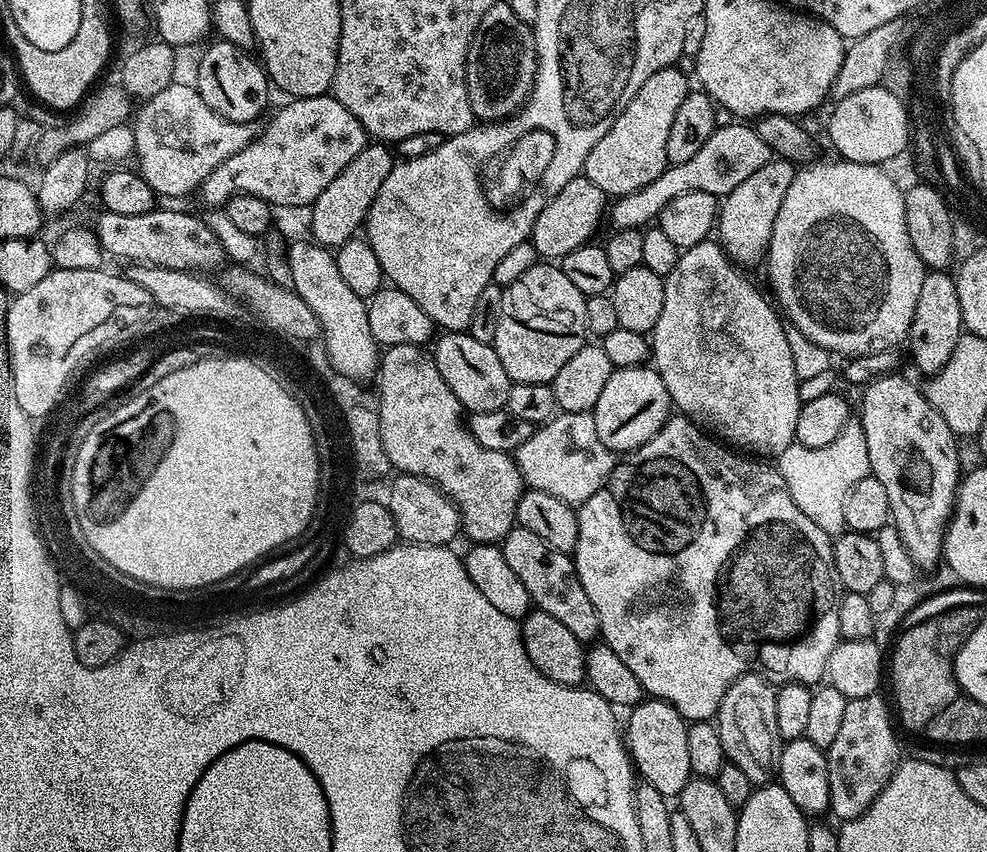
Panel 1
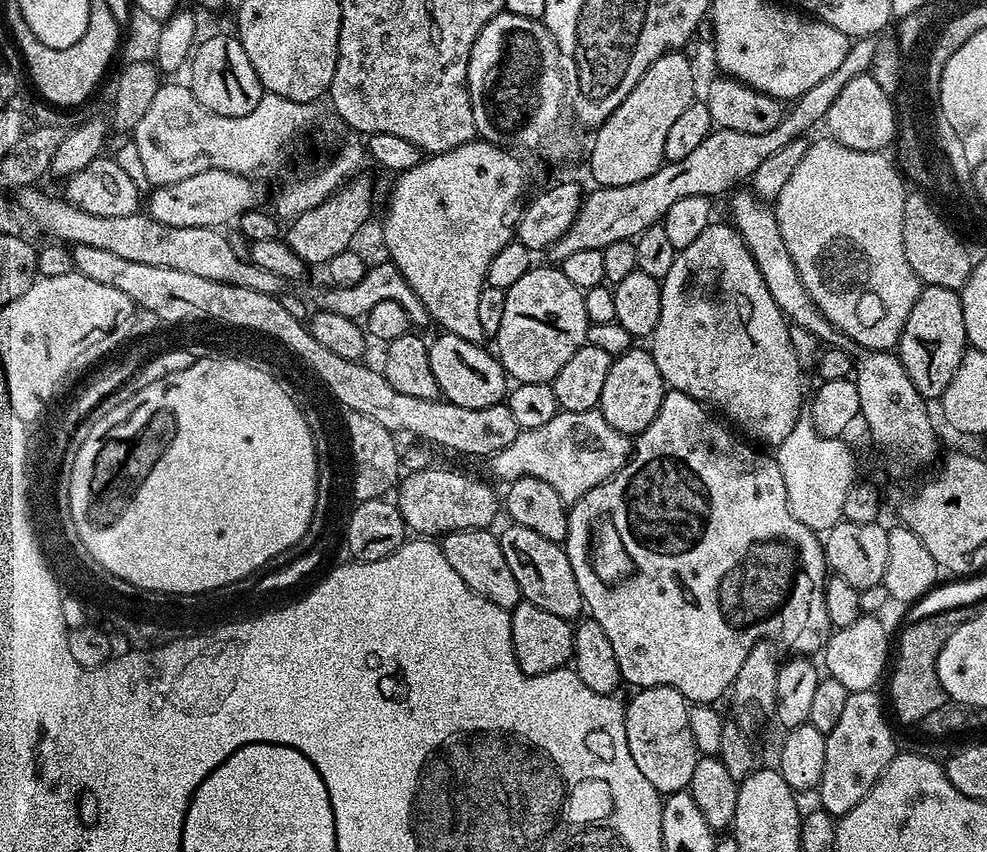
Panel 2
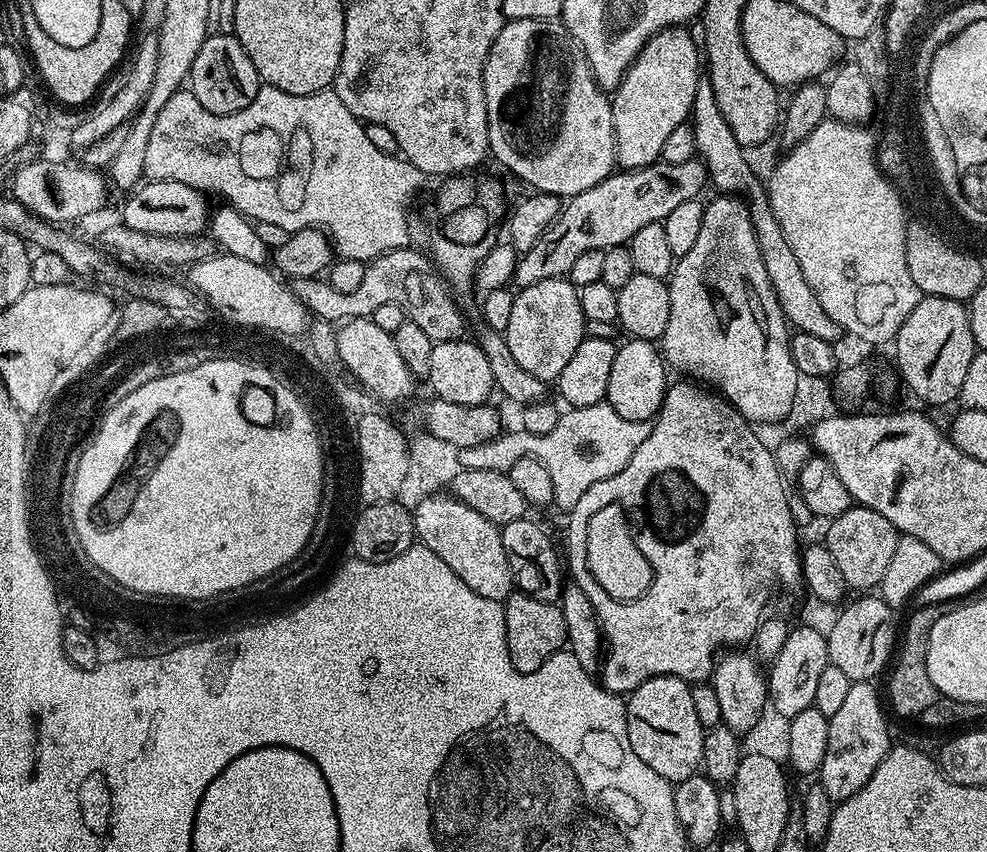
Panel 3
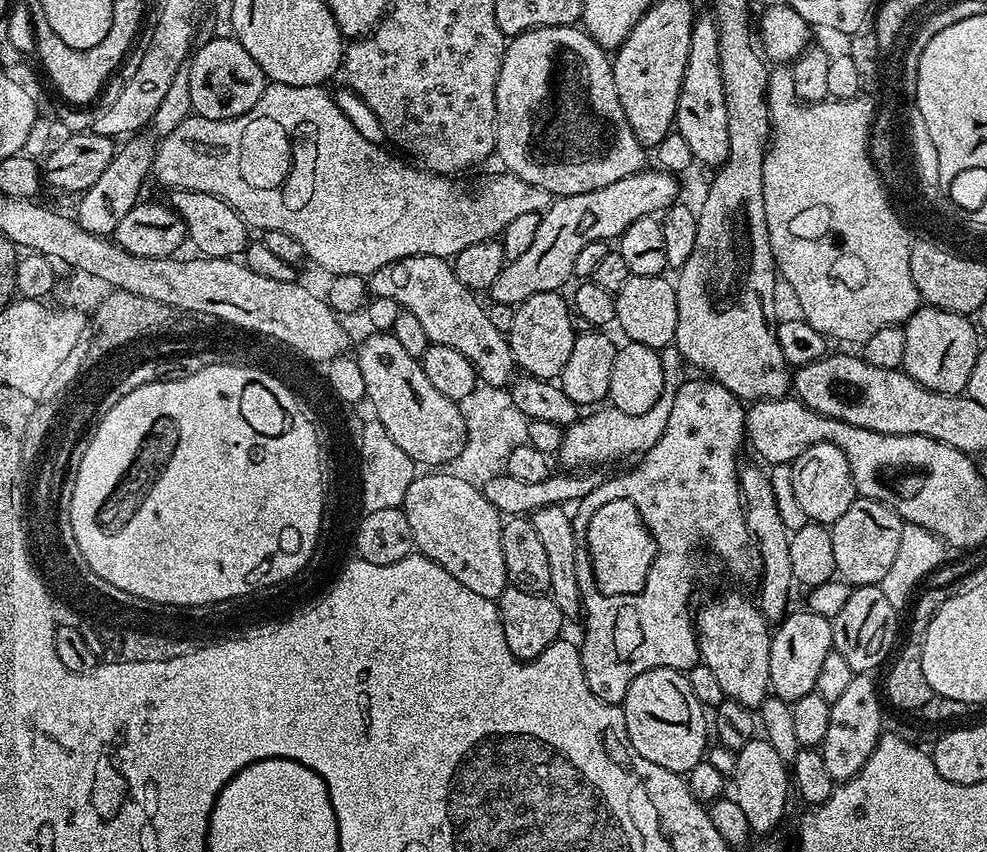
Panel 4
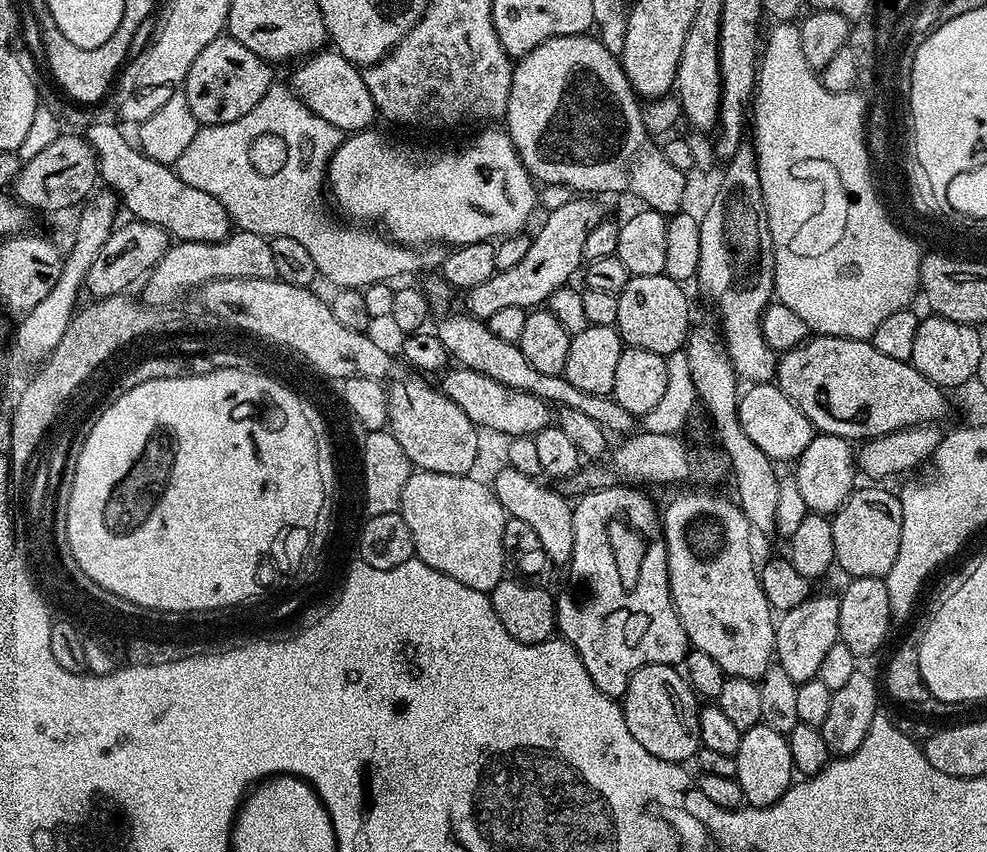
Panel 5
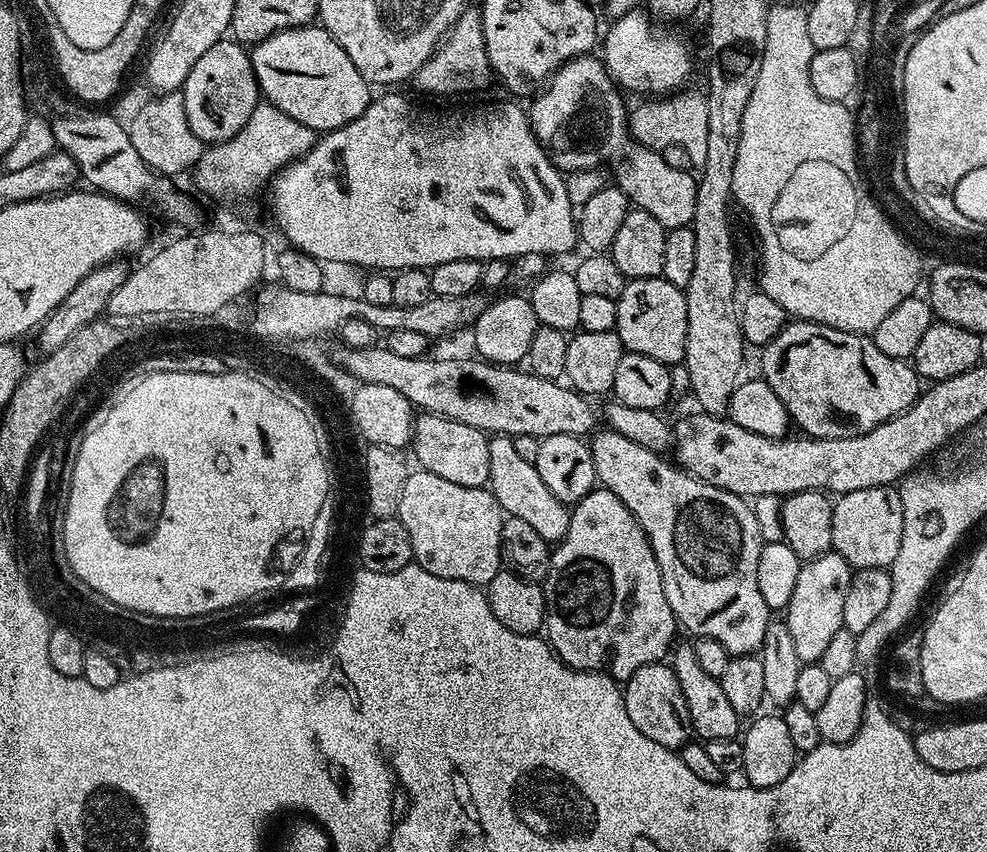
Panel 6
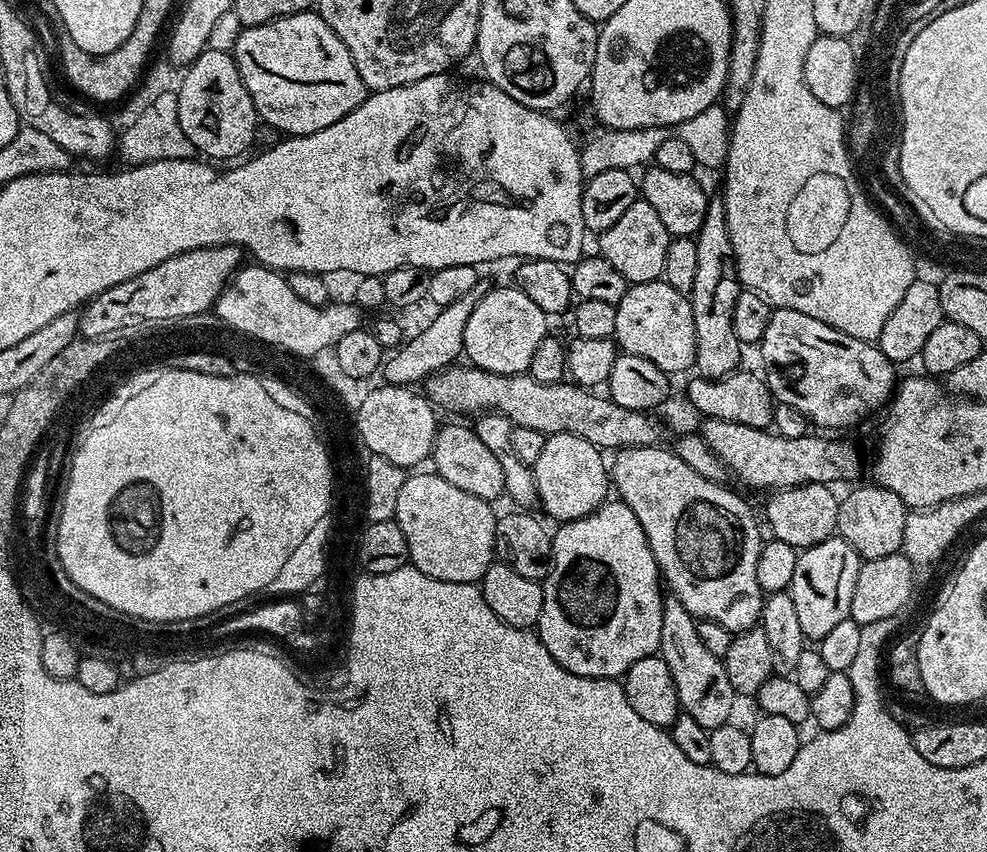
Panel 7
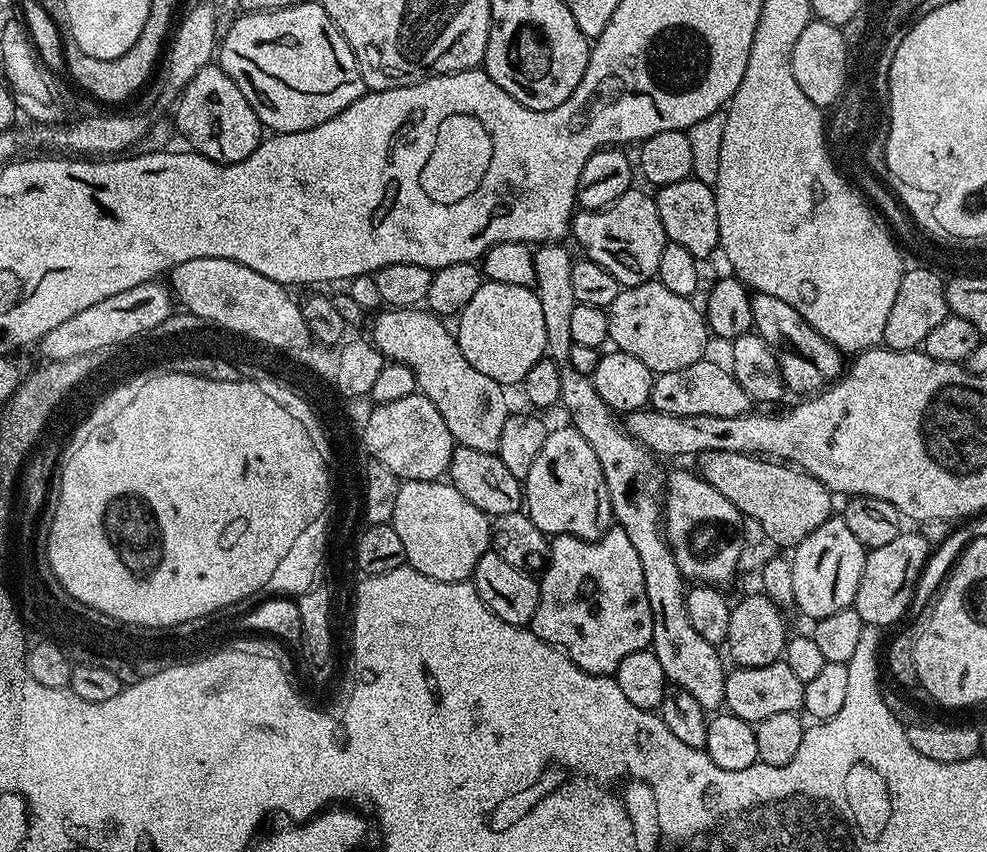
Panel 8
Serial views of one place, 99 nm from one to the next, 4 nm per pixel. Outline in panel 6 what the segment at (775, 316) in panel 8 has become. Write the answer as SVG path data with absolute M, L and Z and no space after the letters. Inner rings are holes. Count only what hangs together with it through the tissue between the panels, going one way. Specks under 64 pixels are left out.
M793 319L759 353L762 378L782 398L791 423L801 428L803 435L817 440L850 438L874 430L882 422L902 414L918 399L922 380L907 360L890 358L874 346L871 335L843 332L809 320Z

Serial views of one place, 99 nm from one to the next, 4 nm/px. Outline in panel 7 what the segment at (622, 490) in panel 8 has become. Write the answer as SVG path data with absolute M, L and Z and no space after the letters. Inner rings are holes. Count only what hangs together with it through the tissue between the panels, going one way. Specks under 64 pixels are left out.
M673 596L665 597L659 655L670 667L681 709L708 731L731 721L736 693L726 675L723 659L711 654L698 637L697 621Z

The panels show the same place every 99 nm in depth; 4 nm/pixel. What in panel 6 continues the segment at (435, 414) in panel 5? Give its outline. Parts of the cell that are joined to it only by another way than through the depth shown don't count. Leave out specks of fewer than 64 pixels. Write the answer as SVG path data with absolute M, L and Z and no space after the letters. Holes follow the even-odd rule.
M420 414L412 426L410 449L423 471L438 474L438 478L446 478L446 482L458 482L458 486L482 488L490 478L488 441L489 437L474 426L454 422L445 416Z

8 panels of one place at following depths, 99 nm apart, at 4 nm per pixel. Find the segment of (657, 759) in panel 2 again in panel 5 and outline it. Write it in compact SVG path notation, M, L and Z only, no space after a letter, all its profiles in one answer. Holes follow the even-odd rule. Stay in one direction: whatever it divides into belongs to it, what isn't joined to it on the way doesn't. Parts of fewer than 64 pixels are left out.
M670 664L642 666L628 677L628 689L623 694L622 707L630 734L634 734L643 748L650 750L654 758L684 764L691 756L693 759L702 747L699 726L701 705L692 685L676 671Z

